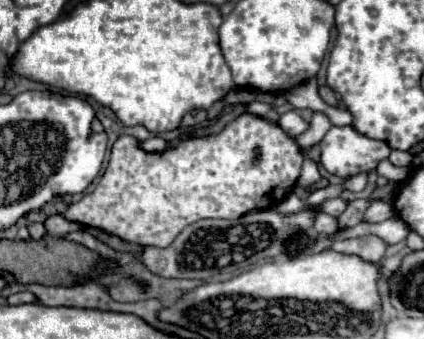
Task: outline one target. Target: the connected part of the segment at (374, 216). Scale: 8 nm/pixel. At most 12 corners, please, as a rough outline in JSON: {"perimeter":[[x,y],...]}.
{"perimeter":[[383,199],[373,201],[365,221],[381,223],[395,215],[393,205]]}

